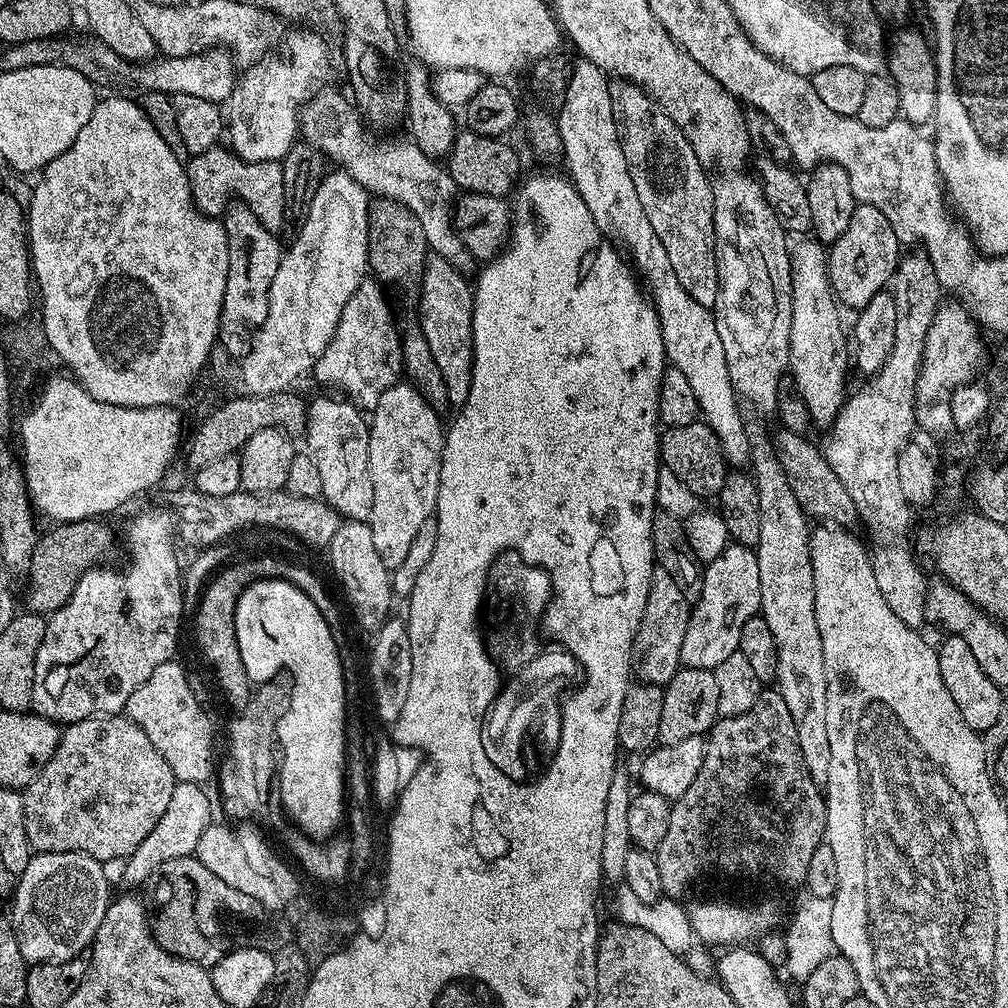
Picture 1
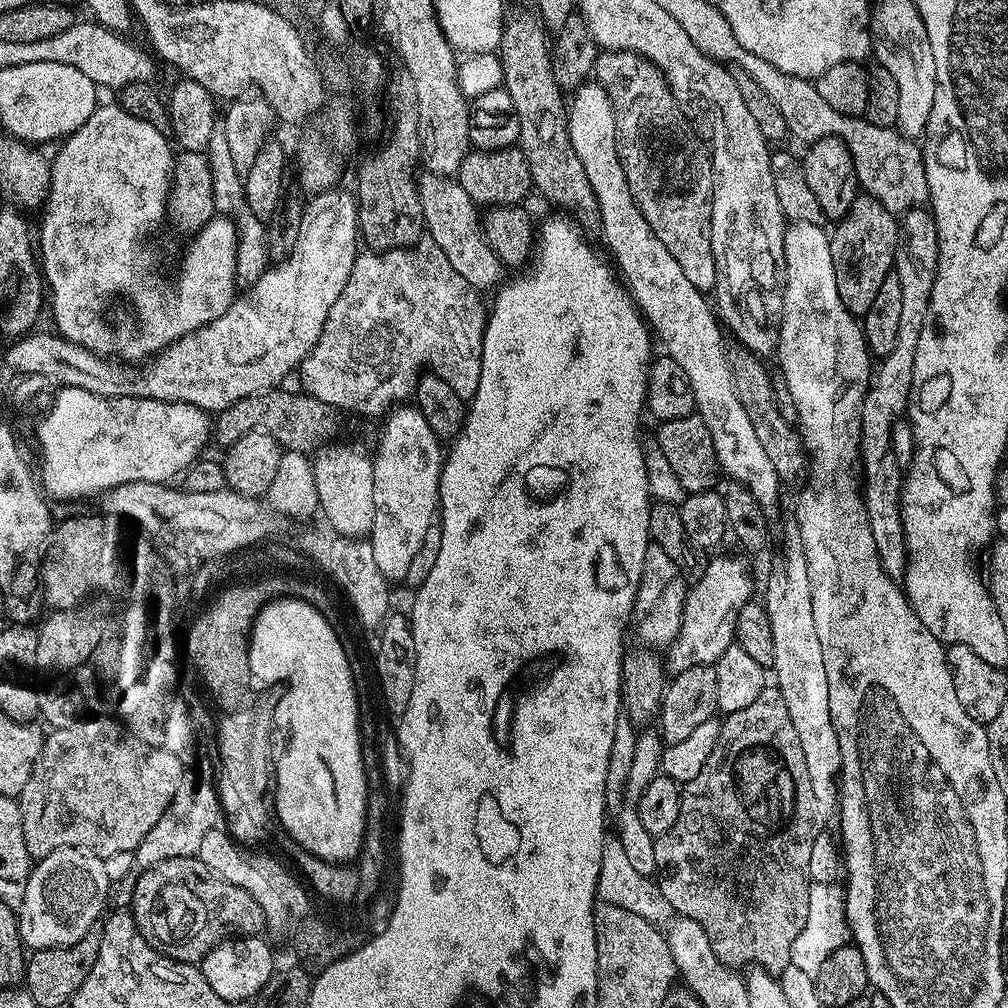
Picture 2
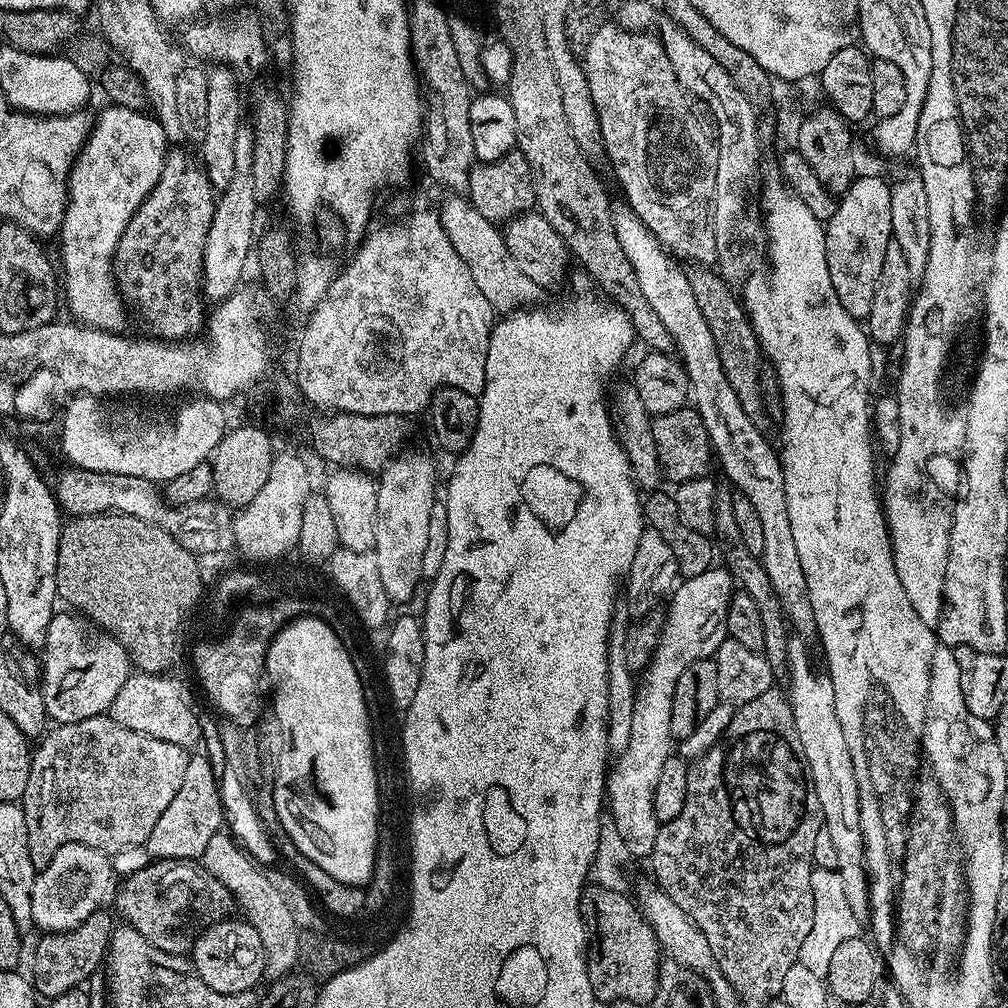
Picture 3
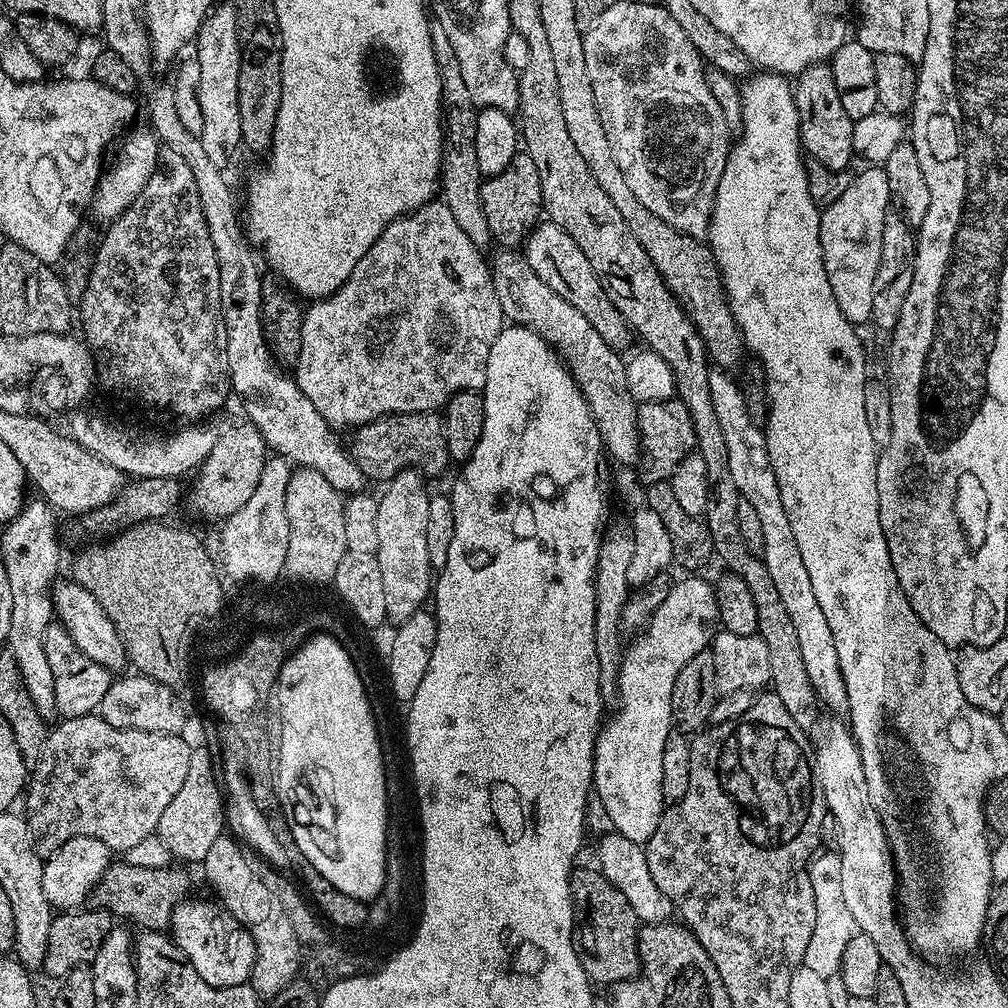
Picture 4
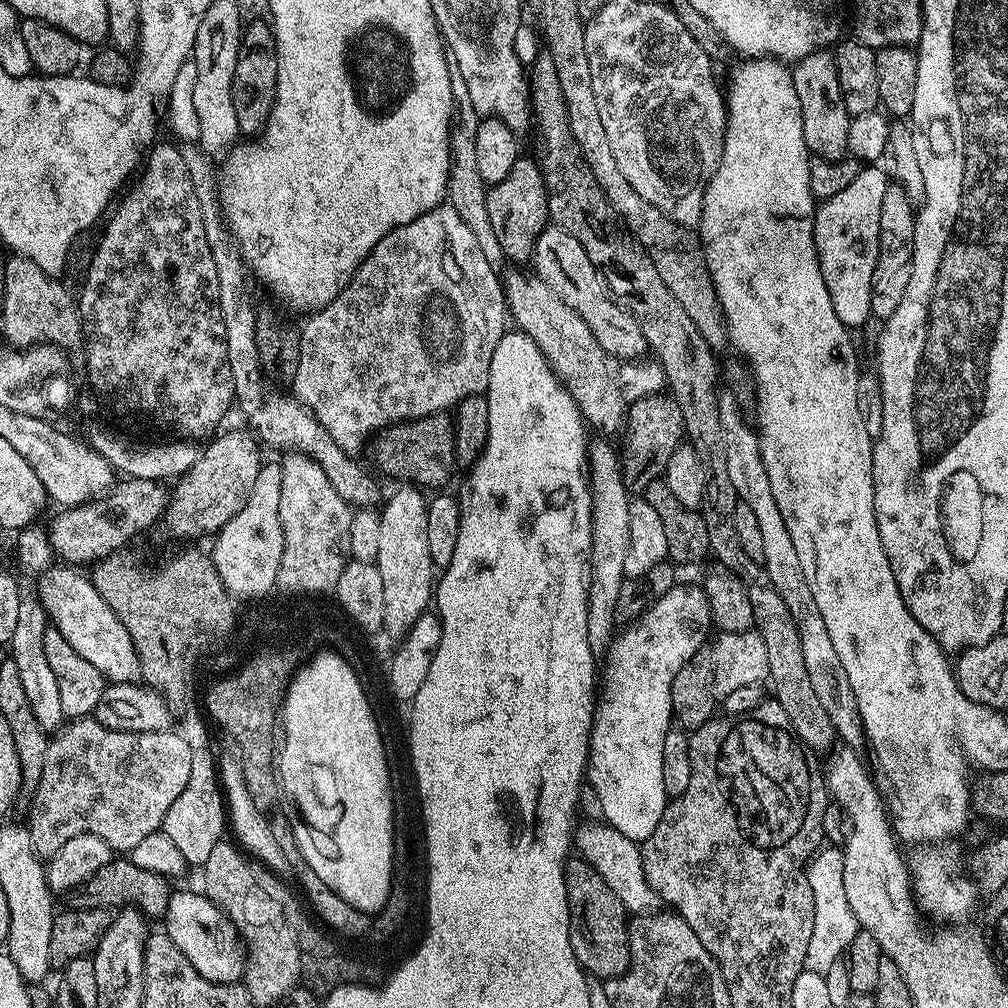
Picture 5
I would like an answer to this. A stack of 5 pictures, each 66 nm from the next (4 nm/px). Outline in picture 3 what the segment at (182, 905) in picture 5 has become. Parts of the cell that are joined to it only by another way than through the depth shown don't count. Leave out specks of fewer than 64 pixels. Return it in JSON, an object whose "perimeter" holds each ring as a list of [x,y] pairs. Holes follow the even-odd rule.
{"perimeter":[[[240,918],[219,920],[216,924],[208,925],[196,937],[190,959],[202,982],[206,982],[210,990],[218,990],[218,994],[253,991],[257,987],[255,984],[266,976],[262,938],[258,938],[258,930],[254,925]]]}

